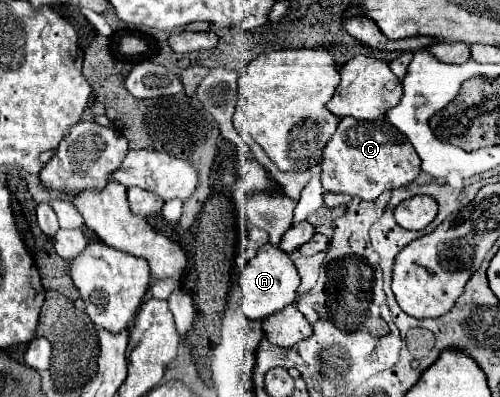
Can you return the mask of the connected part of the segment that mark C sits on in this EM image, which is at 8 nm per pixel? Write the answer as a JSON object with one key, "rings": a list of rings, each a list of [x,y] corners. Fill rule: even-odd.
{"rings":[[[342,118],[322,154],[322,186],[332,194],[350,194],[362,200],[376,200],[384,190],[408,186],[420,172],[420,158],[410,140],[386,118],[356,120]]]}

